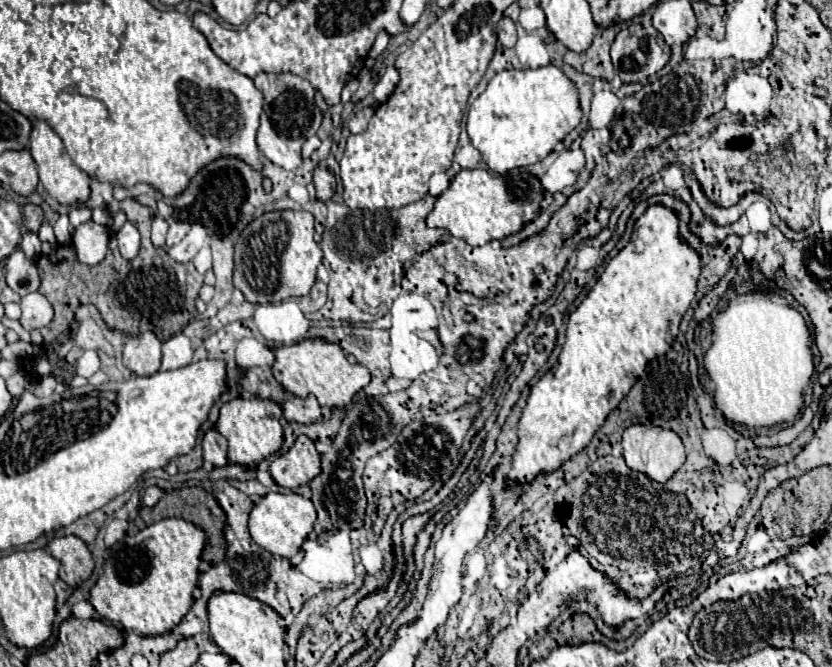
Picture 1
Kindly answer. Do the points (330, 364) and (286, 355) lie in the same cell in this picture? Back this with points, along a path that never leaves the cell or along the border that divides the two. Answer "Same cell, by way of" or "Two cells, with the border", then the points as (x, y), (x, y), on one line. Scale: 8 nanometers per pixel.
Same cell, by way of (308, 358)

